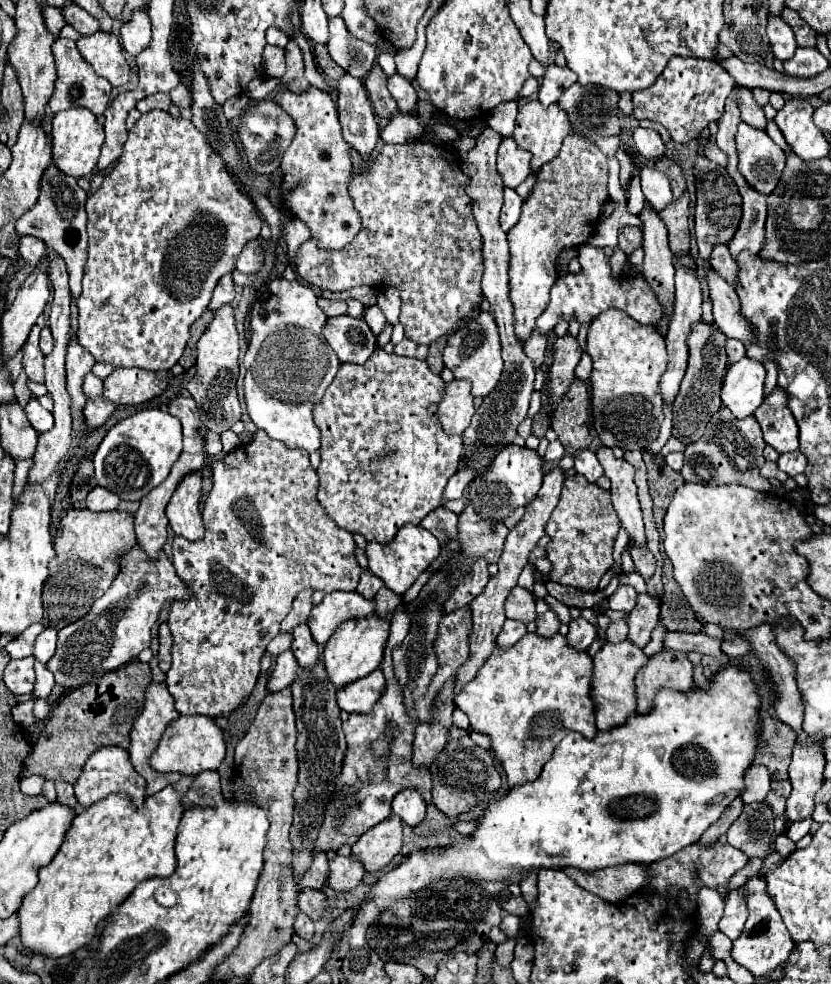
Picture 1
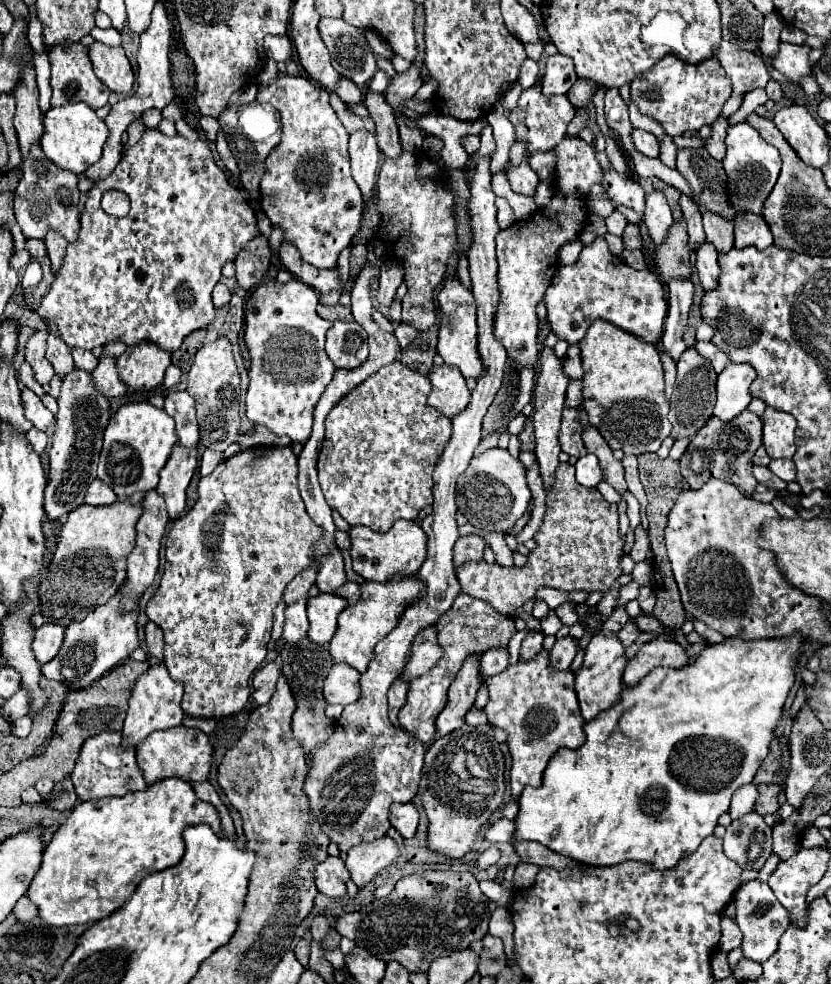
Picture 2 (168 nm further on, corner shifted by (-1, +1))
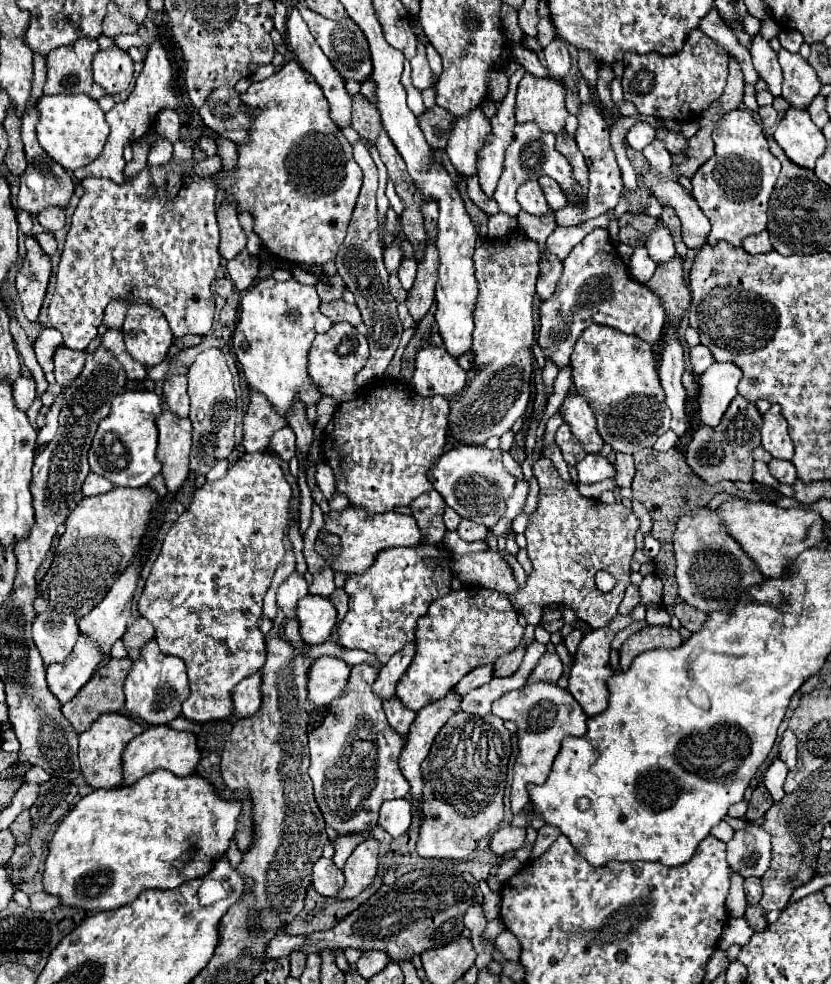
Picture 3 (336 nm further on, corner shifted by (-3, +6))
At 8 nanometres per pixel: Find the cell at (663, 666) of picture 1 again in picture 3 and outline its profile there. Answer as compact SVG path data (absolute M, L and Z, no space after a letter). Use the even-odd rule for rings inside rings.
M645 627L631 635L621 647L621 671L629 671L635 657L651 649L675 649L683 643L679 631L671 627Z

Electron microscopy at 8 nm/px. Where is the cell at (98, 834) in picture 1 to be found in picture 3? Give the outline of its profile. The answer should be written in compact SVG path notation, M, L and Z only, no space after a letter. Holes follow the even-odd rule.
M155 771L155 773L139 779L135 785L125 785L125 787L119 787L119 789L97 789L91 795L79 799L79 803L59 823L53 839L49 841L49 855L45 859L45 873L43 873L43 891L49 893L49 895L57 895L61 899L61 905L65 905L65 907L79 907L79 909L85 909L85 911L111 911L111 909L119 909L119 907L123 907L127 903L133 903L143 889L177 889L181 883L185 883L189 879L195 879L195 877L201 877L205 873L205 859L203 859L203 855L207 855L207 871L209 871L209 865L219 855L223 855L227 851L229 841L235 837L235 827L237 827L239 811L241 811L241 803L239 801L223 801L215 793L215 789L199 775L177 777L177 775L169 773L169 771ZM189 847L195 847L199 851L199 855L193 861L189 861L187 865L183 865L183 869L175 869L175 861Z

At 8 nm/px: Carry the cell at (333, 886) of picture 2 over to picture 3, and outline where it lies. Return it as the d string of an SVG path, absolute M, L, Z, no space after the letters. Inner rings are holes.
M321 857L313 865L313 887L317 889L319 895L335 897L341 891L343 883L345 883L343 873L341 869L337 869L337 865L333 865L333 859Z

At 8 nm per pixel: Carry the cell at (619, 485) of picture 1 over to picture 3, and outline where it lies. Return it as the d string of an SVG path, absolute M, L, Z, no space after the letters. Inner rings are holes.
M571 393L561 405L561 413L565 423L569 423L573 435L583 443L585 453L599 453L603 449L605 443L597 431L595 415L581 395Z

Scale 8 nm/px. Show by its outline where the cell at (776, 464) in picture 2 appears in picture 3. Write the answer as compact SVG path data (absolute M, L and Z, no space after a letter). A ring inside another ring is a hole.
M771 459L769 461L769 471L771 475L781 481L781 483L789 483L793 485L797 481L797 475L795 475L795 467L791 461L783 461L783 459Z

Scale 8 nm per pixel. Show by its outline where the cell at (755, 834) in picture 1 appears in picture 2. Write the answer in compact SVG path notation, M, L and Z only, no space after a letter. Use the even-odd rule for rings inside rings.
M749 812L727 826L723 850L725 856L737 862L739 868L761 870L761 866L771 856L771 842L771 828L759 814Z

